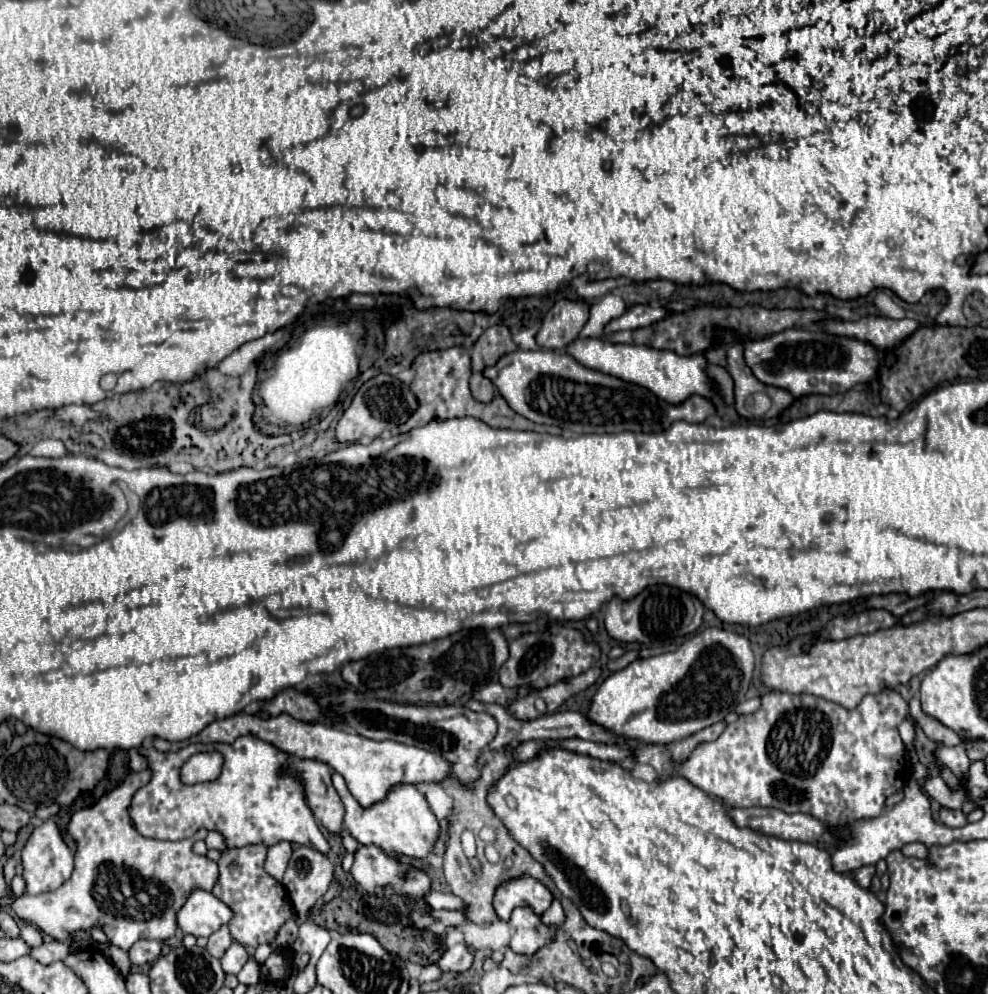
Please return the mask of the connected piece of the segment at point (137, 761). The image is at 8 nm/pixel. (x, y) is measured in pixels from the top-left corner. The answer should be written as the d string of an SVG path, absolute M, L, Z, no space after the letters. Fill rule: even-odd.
M136 748L134 750L130 750L128 752L128 756L130 756L130 768L134 770L134 772L140 772L140 770L146 770L150 764L148 764L148 758L146 756L142 756Z

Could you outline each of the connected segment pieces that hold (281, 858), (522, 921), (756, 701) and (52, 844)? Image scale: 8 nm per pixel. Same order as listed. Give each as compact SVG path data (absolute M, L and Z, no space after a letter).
M278 842L276 846L270 846L268 848L268 858L266 858L266 872L276 878L278 882L282 882L282 876L286 872L286 866L288 866L288 858L292 854L292 846L290 842Z
M528 906L516 908L508 920L508 926L514 930L510 948L524 956L536 954L556 938L556 926L544 924L540 914Z
M754 697L751 699L747 699L739 703L736 708L735 712L740 715L748 715L756 712L758 708L760 708L761 699L760 697Z
M46 820L42 826L34 828L30 834L26 846L22 848L22 866L24 866L24 880L26 880L26 892L28 894L42 894L60 888L72 874L74 868L74 856L70 848L64 844L62 834L54 820Z

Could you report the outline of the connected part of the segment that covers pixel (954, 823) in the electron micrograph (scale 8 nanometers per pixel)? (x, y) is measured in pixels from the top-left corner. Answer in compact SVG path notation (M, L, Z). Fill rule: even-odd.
M940 810L940 820L942 824L950 826L950 828L960 828L966 824L966 816L962 814L962 810Z

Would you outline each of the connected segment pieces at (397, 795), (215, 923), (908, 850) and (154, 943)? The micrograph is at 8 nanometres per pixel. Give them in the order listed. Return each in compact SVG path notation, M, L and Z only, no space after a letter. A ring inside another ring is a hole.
M332 774L332 784L346 806L344 826L360 844L374 844L388 854L400 854L408 858L426 858L434 850L434 844L440 836L440 824L432 814L426 796L416 786L396 786L396 790L388 792L388 798L384 802L378 802L370 808L362 808L356 798L348 792L346 782L340 774Z
M194 890L176 914L176 922L182 934L192 934L196 938L210 936L222 924L228 924L230 918L232 910L206 890Z
M912 842L912 844L908 844L908 846L904 846L902 848L902 854L904 856L912 856L912 858L918 858L918 860L928 860L928 848L924 846L924 844L920 844L920 842Z
M144 940L144 942L136 942L136 946L132 946L132 950L128 952L130 962L132 962L134 966L150 964L150 962L154 962L154 960L160 956L162 946L164 946L164 942L160 942L160 940Z

